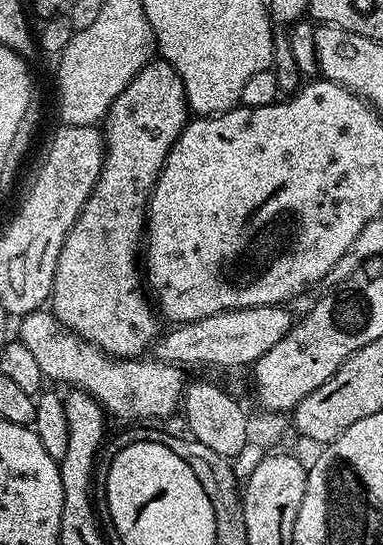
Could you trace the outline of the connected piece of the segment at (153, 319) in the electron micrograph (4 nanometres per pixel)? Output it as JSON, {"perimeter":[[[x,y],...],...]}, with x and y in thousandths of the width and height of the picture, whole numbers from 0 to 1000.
{"perimeter":[[[423,108],[392,110],[386,119],[368,125],[342,145],[342,152],[321,160],[316,172],[290,189],[272,211],[274,295],[264,303],[264,321],[245,338],[245,347],[183,418],[162,459],[154,461],[141,497],[133,572],[149,583],[151,596],[240,633],[258,635],[290,655],[366,657],[376,650],[368,646],[386,633],[392,639],[415,617],[415,574],[373,521],[363,466],[384,428],[389,361],[420,325],[420,308],[431,303],[446,270],[496,220],[499,202],[478,145],[460,134],[457,123]]]}

